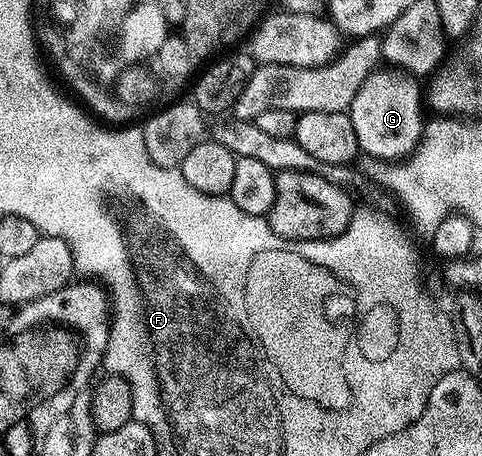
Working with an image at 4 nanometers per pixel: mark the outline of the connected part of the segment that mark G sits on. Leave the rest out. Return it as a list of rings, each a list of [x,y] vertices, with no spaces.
[[[376,68],[365,84],[357,88],[349,111],[353,120],[353,132],[357,132],[357,144],[364,155],[383,160],[405,158],[423,137],[425,129],[425,102],[421,97],[420,79],[400,68]]]

